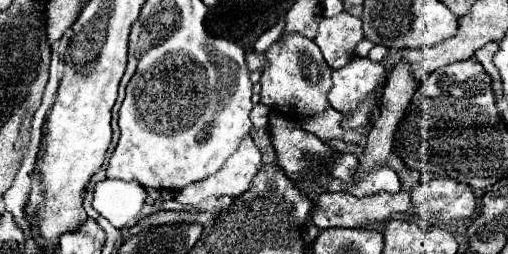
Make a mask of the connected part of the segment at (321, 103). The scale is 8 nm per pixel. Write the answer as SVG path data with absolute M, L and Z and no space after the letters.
M283 31L279 41L265 51L265 59L267 67L259 81L261 103L281 115L287 115L289 119L303 119L307 115L321 113L329 105L327 93L331 89L331 67L325 65L325 59L313 39Z

